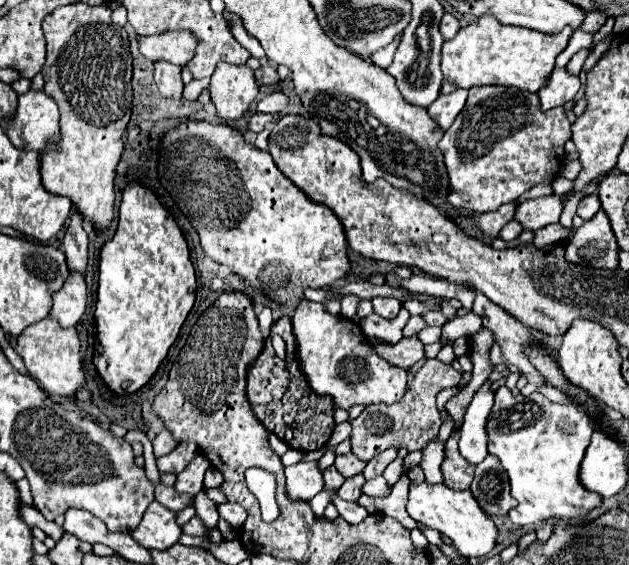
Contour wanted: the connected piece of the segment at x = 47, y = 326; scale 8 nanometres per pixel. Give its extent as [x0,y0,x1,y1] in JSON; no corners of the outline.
[16,316,86,396]

